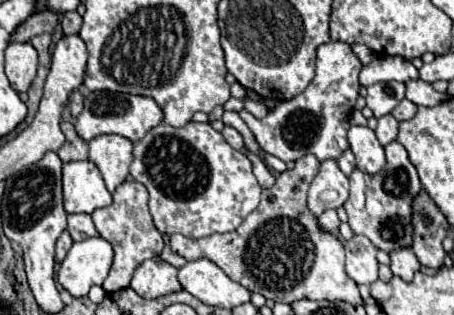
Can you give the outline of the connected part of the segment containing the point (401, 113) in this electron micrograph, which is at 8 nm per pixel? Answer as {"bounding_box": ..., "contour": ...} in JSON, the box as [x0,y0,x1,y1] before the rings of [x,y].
{"bounding_box":[392,99,416,121],"contour":[[[402,99],[398,103],[398,107],[392,111],[396,121],[408,121],[408,119],[414,117],[414,113],[416,113],[416,105],[412,101],[408,101],[408,99]]]}

